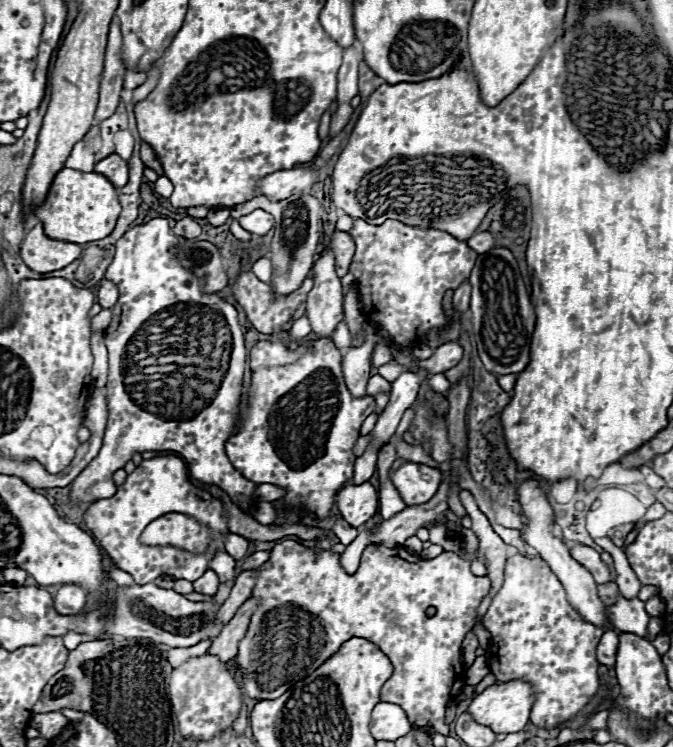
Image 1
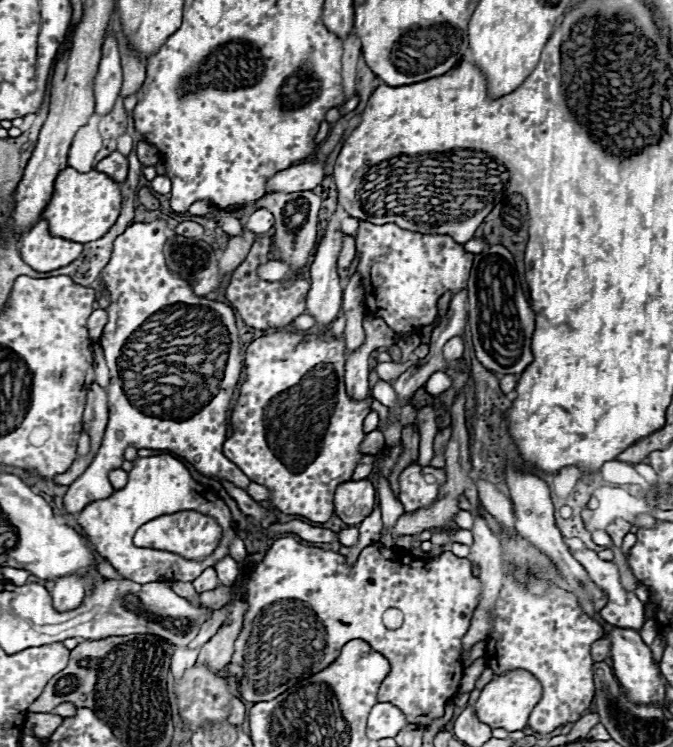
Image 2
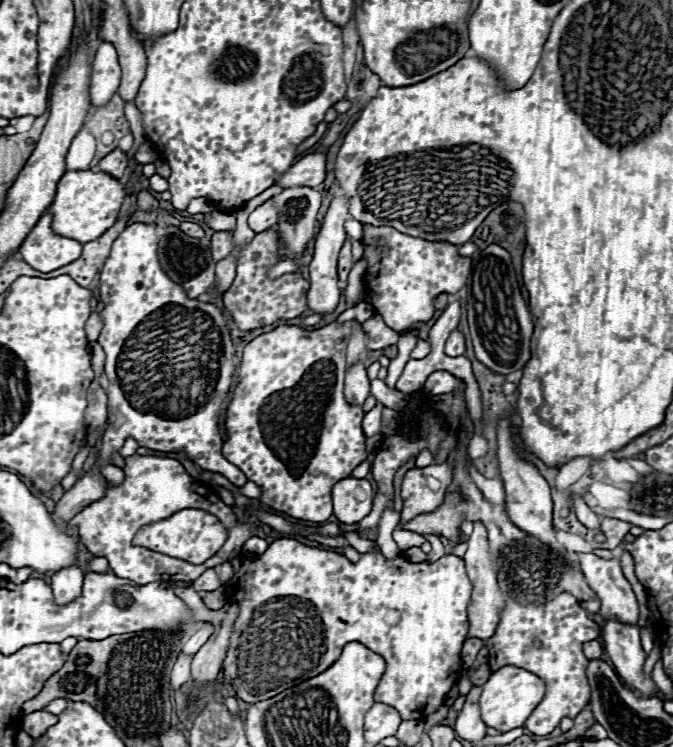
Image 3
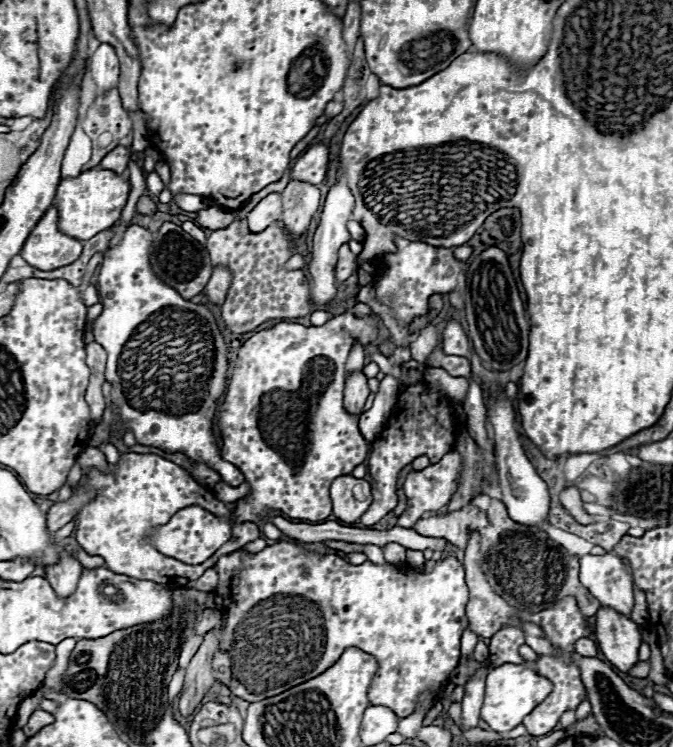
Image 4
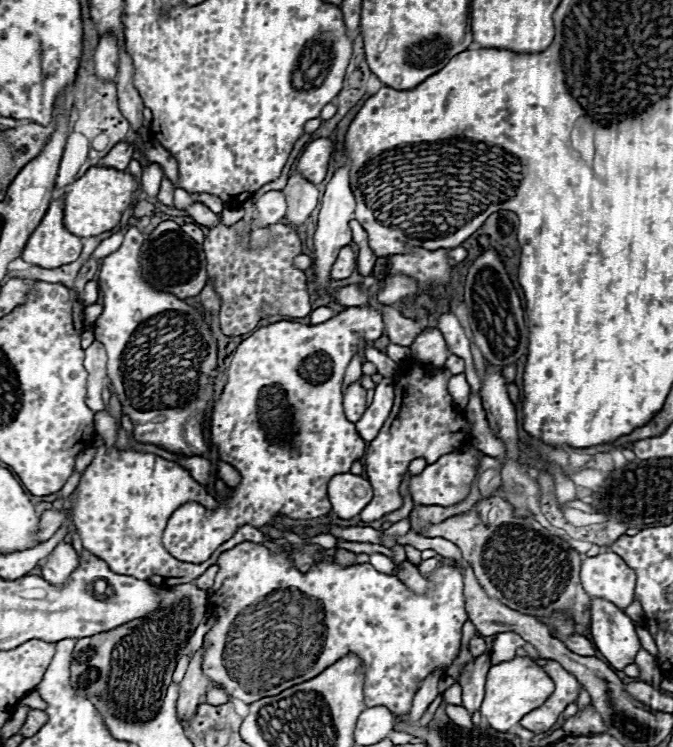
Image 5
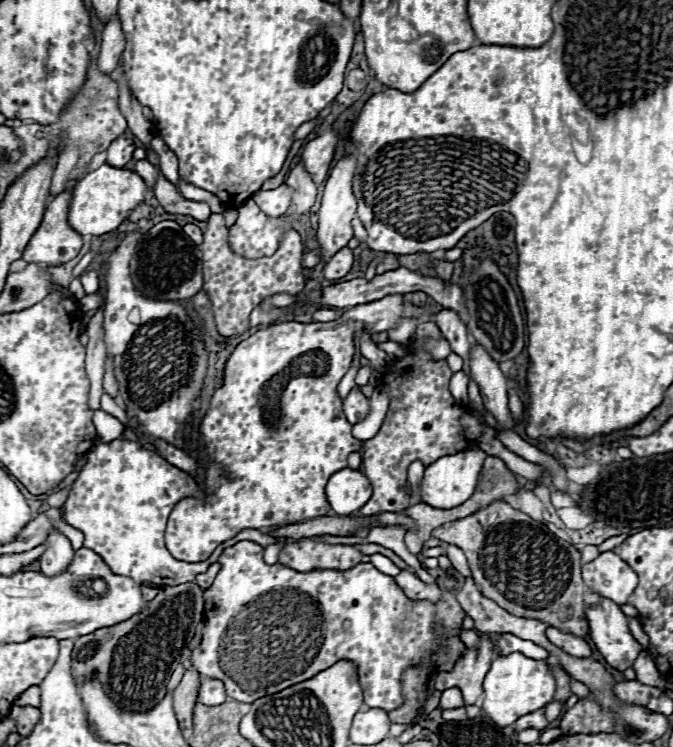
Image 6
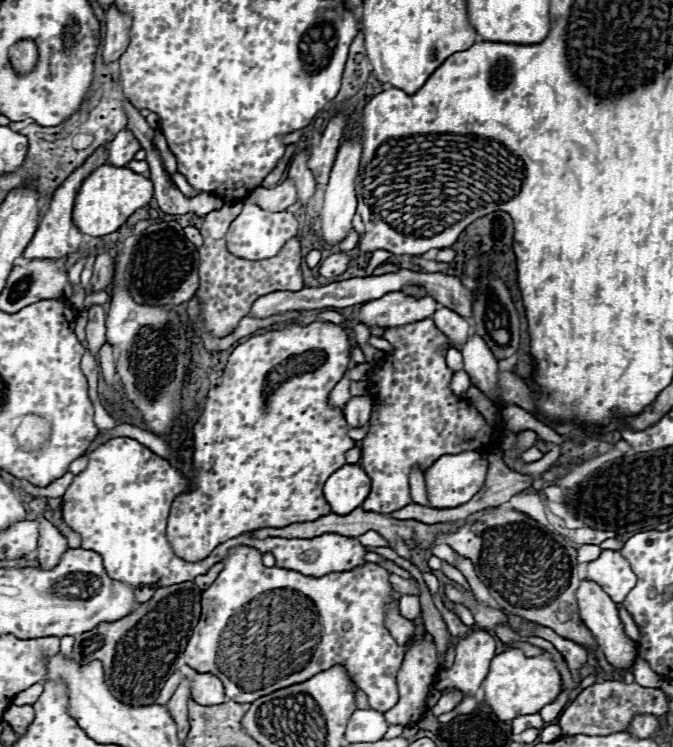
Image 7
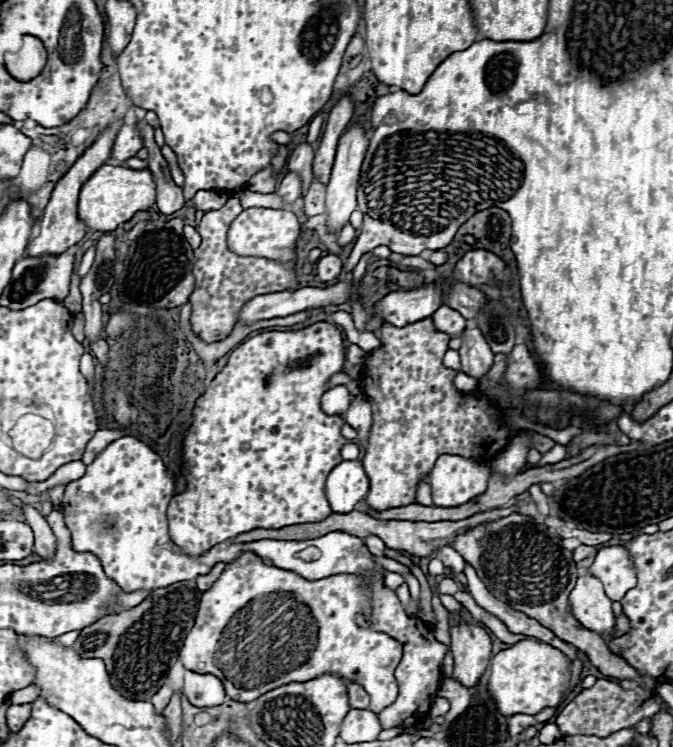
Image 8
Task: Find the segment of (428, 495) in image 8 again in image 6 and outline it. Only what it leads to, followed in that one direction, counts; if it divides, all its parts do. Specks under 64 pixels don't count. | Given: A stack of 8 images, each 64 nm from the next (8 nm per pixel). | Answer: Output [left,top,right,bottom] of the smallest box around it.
[408,460,424,502]

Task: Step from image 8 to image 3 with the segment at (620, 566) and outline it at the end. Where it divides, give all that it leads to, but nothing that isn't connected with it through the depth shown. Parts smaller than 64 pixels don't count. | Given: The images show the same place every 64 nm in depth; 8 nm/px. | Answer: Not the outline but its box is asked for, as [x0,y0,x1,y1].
[578,554,638,624]

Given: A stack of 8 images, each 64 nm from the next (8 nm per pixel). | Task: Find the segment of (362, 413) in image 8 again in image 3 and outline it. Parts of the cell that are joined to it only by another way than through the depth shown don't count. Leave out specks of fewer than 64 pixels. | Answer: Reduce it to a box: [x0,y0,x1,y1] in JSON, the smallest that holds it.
[344,364,370,406]

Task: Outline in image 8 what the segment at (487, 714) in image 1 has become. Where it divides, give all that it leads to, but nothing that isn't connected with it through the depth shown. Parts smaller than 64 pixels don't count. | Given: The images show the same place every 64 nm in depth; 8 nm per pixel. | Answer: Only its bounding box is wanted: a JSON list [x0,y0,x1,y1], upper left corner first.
[490,638,570,716]

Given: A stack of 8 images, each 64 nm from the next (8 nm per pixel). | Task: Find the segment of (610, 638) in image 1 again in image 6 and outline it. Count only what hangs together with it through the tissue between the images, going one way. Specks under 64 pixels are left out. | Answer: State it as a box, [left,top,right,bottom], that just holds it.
[546,628,592,658]

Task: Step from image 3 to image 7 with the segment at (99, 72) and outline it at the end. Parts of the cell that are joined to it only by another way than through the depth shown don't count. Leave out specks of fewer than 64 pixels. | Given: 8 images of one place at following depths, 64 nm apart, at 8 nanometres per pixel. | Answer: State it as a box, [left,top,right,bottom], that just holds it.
[104,4,132,62]

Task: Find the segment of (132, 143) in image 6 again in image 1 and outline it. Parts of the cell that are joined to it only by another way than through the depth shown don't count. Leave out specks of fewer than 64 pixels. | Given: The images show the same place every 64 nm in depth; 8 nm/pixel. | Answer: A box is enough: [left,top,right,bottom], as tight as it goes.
[94,154,128,188]

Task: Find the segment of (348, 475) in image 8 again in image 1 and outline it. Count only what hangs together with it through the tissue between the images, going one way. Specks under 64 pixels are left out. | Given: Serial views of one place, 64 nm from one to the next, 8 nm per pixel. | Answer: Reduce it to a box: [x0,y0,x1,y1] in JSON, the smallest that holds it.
[336,482,378,528]

